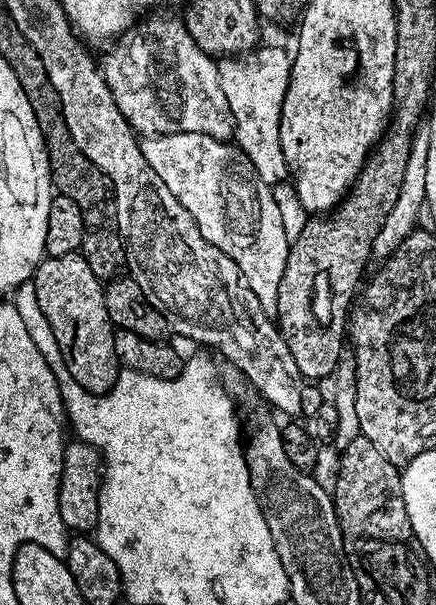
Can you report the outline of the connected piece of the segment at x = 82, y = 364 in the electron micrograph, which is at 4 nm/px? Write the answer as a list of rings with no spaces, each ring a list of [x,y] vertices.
[[[80,253],[41,259],[34,282],[38,305],[42,305],[42,313],[46,313],[50,329],[54,329],[54,341],[62,353],[66,369],[70,369],[70,377],[74,377],[74,381],[91,395],[105,395],[122,370],[114,353],[114,328],[106,313],[105,284],[94,277]]]

